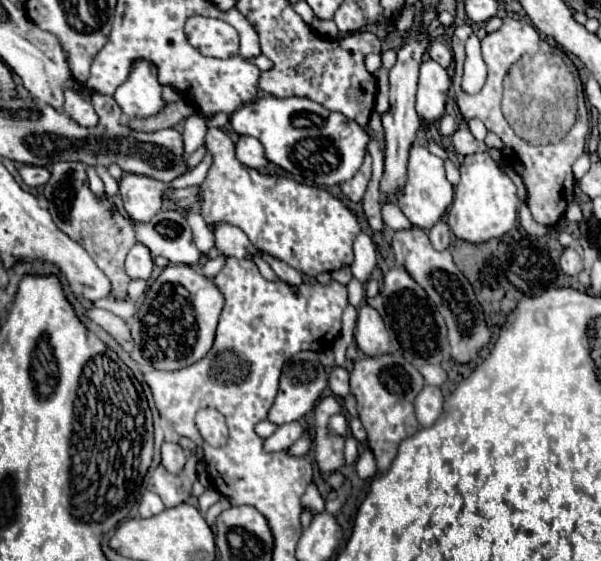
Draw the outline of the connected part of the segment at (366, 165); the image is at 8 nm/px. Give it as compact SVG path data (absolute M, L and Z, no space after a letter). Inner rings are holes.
M366 155L360 171L350 181L342 183L342 191L350 201L362 201L362 195L366 191L368 179L370 179L370 171L372 171L372 159L370 159L370 155Z

